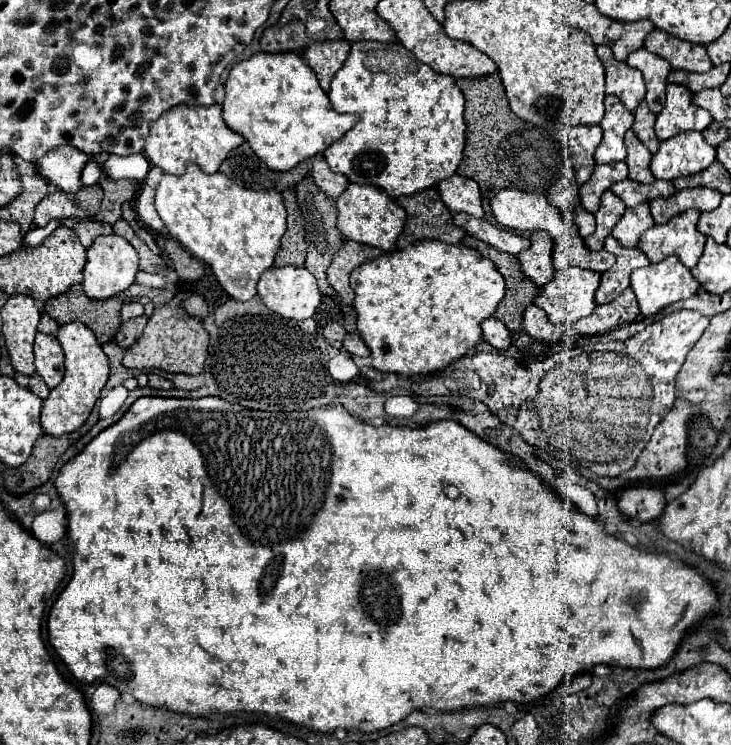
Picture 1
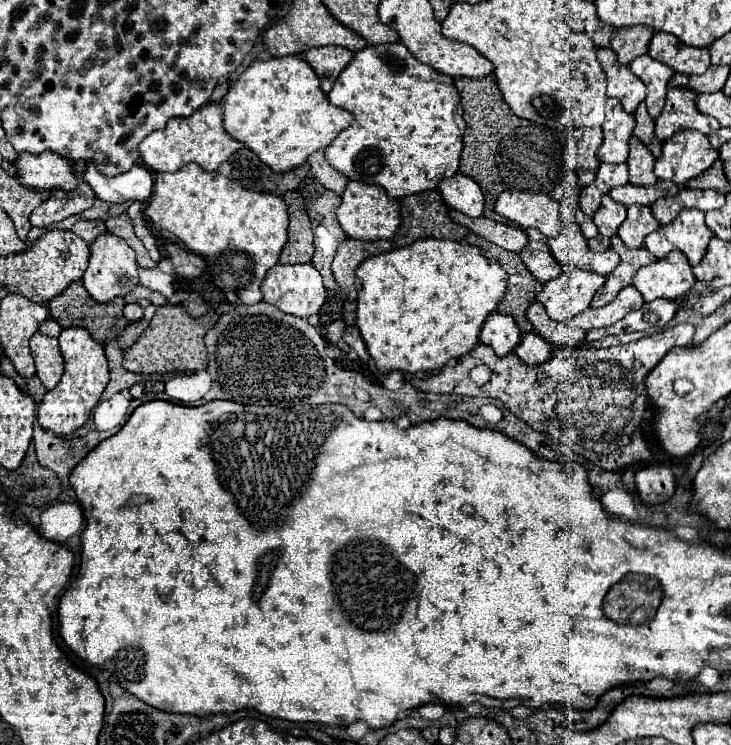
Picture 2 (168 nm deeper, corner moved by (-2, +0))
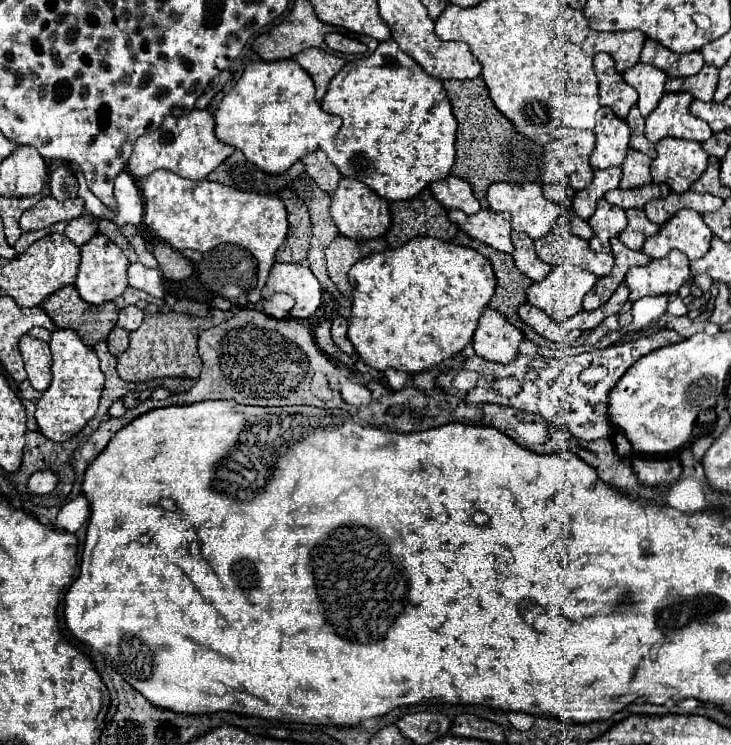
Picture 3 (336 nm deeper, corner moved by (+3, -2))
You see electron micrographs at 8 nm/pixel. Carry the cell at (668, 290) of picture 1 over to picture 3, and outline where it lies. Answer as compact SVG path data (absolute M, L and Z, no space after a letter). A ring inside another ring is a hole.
M673 250L665 258L651 260L647 266L631 268L625 276L625 284L629 288L629 302L635 302L643 296L659 296L659 294L677 294L677 290L689 278L689 258Z

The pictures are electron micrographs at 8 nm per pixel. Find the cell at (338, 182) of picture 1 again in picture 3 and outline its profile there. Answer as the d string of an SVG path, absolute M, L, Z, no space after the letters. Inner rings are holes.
M315 150L307 156L301 158L301 162L305 164L305 172L307 176L317 184L321 186L325 192L335 192L339 180L341 180L341 174L337 172L337 168L329 162L329 158L321 152L321 150Z

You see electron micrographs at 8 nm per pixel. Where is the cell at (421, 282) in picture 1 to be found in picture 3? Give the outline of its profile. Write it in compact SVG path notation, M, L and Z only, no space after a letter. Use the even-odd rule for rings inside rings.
M413 238L401 248L371 254L349 270L353 286L353 310L349 320L349 342L355 346L365 364L375 370L395 368L401 372L423 372L471 344L477 322L495 292L495 274L485 256L473 248L455 246L437 238Z

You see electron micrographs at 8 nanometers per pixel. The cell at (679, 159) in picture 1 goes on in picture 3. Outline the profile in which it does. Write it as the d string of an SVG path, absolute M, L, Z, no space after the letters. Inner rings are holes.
M663 138L655 144L657 158L651 164L655 184L667 184L673 192L681 194L707 168L707 152L695 140Z

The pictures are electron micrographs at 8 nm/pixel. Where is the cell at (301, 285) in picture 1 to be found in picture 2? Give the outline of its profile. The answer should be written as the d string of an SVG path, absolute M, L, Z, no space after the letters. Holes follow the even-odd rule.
M276 264L274 268L268 270L268 274L262 282L262 294L264 294L266 302L270 302L272 306L280 308L282 312L298 316L298 318L308 318L308 316L318 314L318 310L322 308L322 304L326 300L326 288L322 284L322 276L318 274L318 270L312 264L294 264L294 266Z

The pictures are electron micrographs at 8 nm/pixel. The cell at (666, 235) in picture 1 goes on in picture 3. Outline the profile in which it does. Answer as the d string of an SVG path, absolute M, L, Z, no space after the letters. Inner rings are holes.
M681 210L661 224L659 232L645 240L643 252L649 258L663 258L669 250L681 250L689 260L701 258L709 250L713 232L703 222L701 214L693 210Z

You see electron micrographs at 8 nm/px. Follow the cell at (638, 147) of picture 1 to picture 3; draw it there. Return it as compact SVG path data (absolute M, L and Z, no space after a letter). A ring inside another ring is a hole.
M633 148L627 150L627 158L623 164L623 178L619 188L639 188L645 184L651 184L651 174L649 174L651 158L643 152L635 152Z

